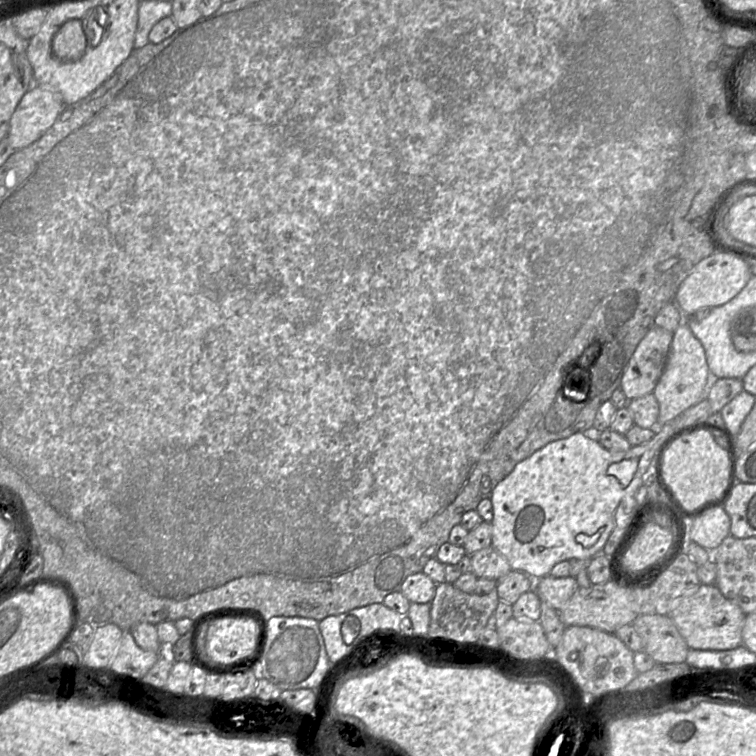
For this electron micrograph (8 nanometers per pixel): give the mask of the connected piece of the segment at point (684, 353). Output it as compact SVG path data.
M681 324L673 333L664 370L652 394L659 405L657 426L672 421L686 409L703 400L703 389L709 375L705 351L687 324Z

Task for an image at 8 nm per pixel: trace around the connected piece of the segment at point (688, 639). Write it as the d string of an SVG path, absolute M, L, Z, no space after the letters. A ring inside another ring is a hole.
M699 584L676 603L668 616L690 649L722 651L742 645L746 614L736 603L725 598L716 585Z

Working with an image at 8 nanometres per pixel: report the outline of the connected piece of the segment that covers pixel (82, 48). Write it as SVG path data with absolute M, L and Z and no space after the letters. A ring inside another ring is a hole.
M91 18L72 19L62 25L52 40L54 58L67 63L80 59L90 46L89 30L96 35L96 21Z

